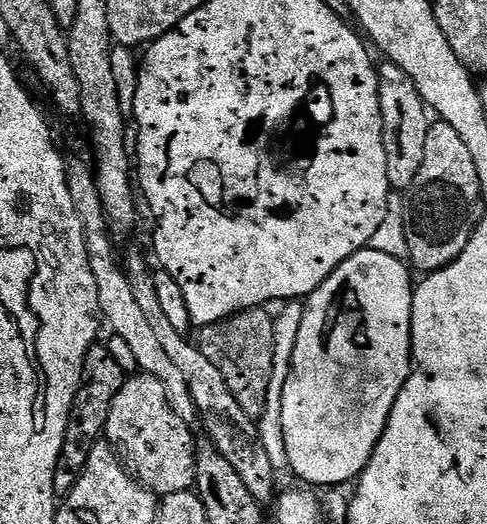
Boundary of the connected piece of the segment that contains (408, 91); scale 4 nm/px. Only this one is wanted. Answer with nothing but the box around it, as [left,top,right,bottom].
[378,60,430,191]

